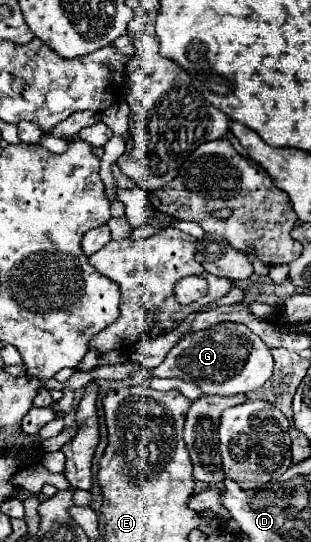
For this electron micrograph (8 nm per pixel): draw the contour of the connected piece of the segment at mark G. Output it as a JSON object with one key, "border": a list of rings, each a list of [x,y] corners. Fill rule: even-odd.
{"border":[[[218,324],[214,328],[188,334],[166,356],[166,360],[150,372],[154,378],[182,378],[196,384],[204,394],[246,394],[262,388],[272,376],[270,348],[252,334],[244,324]]]}

